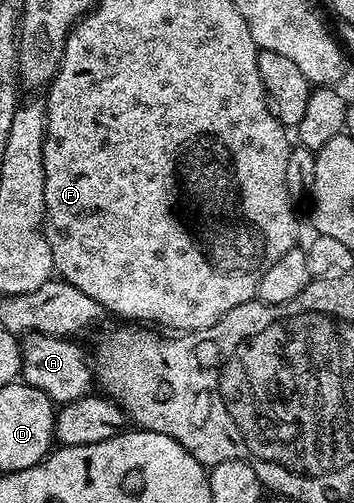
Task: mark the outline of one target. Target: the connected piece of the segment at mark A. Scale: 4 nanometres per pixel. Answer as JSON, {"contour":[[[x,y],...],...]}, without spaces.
{"contour":[[[39,331],[24,334],[19,344],[23,362],[22,382],[44,391],[56,405],[83,398],[93,387],[93,363],[75,343],[78,342],[58,335],[43,335]]]}

